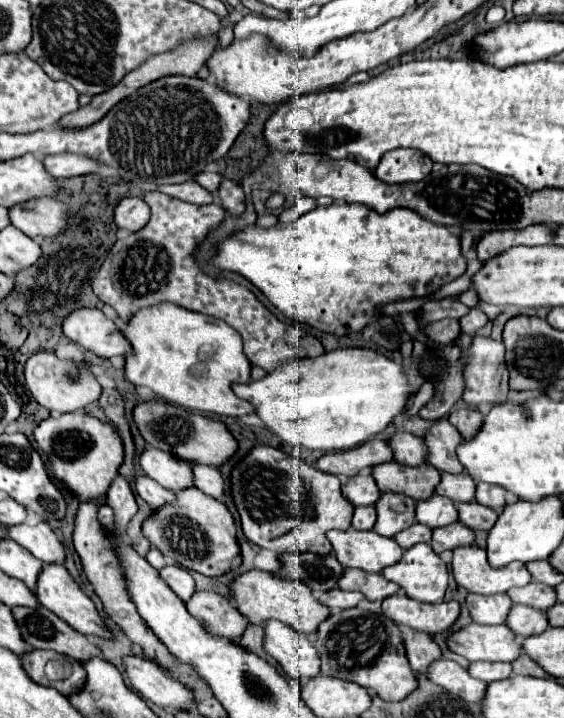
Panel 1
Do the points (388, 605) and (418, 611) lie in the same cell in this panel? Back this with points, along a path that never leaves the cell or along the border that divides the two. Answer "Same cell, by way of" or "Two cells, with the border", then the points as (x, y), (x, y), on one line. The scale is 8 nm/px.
Same cell, by way of (403, 615)

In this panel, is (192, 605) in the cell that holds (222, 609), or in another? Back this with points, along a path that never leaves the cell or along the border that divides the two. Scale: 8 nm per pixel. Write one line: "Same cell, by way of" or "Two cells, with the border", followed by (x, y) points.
Same cell, by way of (211, 601)

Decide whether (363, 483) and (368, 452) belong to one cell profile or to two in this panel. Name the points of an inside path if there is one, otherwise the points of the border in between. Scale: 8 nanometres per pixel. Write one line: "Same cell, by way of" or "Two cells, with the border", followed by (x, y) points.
Two cells, with the border (349, 479), (353, 478), (354, 476), (357, 476), (361, 472), (370, 471)

